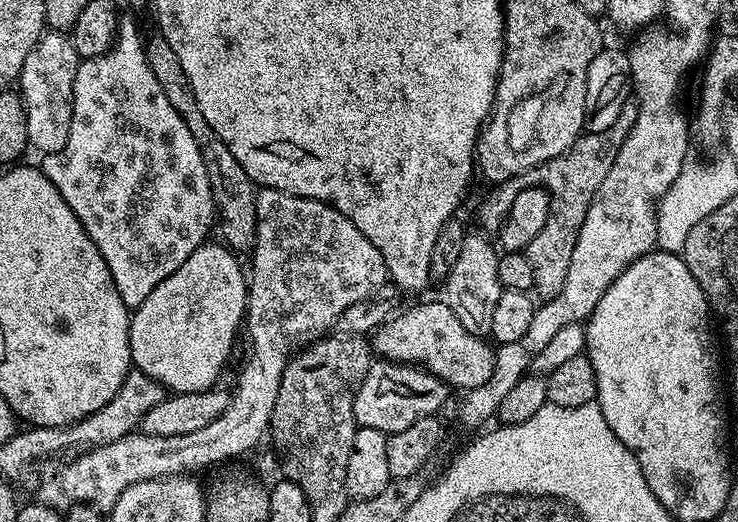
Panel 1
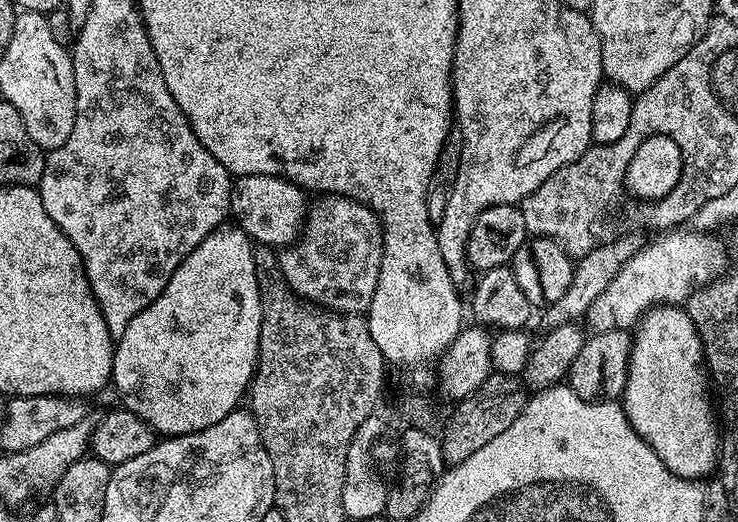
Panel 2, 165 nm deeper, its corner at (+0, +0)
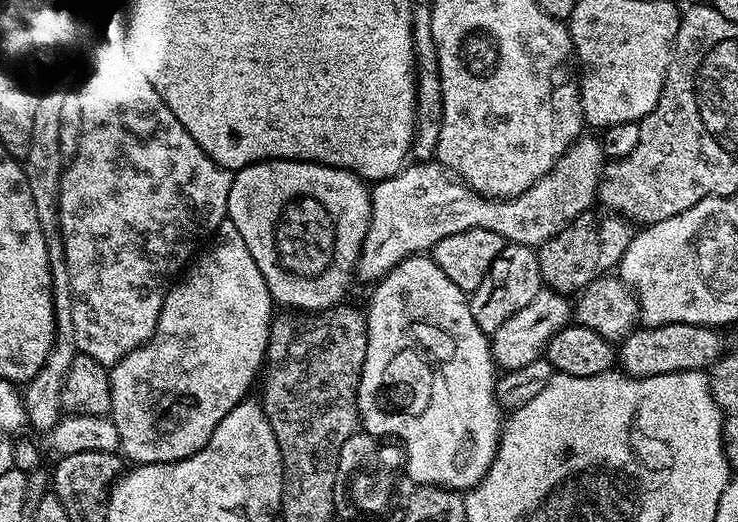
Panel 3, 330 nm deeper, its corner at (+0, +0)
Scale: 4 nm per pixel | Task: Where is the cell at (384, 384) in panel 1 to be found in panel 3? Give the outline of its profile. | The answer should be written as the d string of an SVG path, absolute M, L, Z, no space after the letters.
M541 287L540 292L534 294L534 302L530 302L530 306L518 310L514 318L506 318L506 322L502 322L502 326L498 326L498 330L491 333L492 358L496 361L497 369L504 372L518 370L522 366L530 366L530 362L541 359L550 338L554 338L554 334L568 327L573 316L573 305L565 293Z

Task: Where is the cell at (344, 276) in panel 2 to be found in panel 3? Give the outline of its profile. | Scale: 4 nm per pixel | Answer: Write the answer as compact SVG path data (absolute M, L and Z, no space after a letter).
M592 134L581 135L580 139L568 148L561 160L552 167L552 171L545 174L538 182L534 182L530 190L512 196L509 200L493 200L490 196L480 196L439 162L412 162L401 168L397 176L375 181L370 188L372 197L370 226L366 230L360 261L356 263L355 279L359 283L361 280L362 283L368 284L367 286L375 285L407 256L427 253L435 244L442 242L442 238L450 238L450 234L462 234L471 228L494 230L494 234L501 236L507 243L525 244L539 249L540 245L554 238L554 234L562 231L570 221L589 211L597 203L606 157L603 143L597 137L595 140L588 135Z

